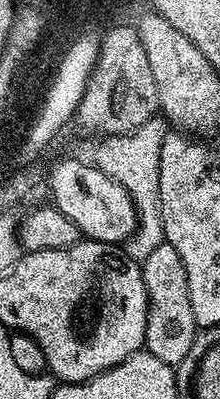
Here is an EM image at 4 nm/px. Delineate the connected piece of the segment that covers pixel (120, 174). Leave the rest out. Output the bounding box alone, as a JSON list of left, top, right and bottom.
[95,115,167,262]

